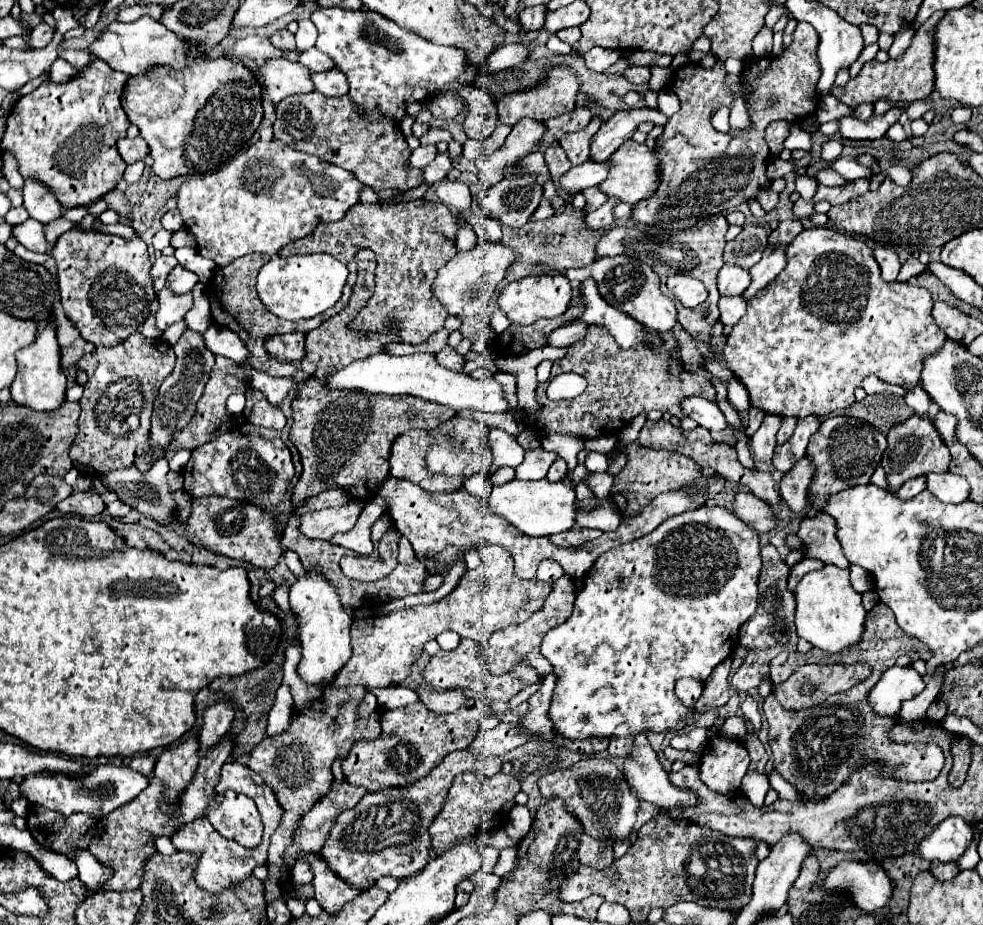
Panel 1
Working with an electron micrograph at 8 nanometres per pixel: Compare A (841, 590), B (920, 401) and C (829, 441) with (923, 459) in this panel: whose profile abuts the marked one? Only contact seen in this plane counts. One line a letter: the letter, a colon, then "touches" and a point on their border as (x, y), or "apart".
A: apart
B: touches (920, 415)
C: touches (885, 449)

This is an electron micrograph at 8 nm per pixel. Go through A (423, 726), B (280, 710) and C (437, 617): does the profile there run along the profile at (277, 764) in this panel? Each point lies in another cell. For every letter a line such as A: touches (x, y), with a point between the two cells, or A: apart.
A: touches (369, 739)
B: touches (285, 729)
C: touches (346, 686)

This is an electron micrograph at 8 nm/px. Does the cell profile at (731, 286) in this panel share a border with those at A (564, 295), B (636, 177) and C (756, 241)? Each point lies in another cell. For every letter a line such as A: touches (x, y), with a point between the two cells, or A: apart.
A: apart
B: apart
C: touches (737, 265)

